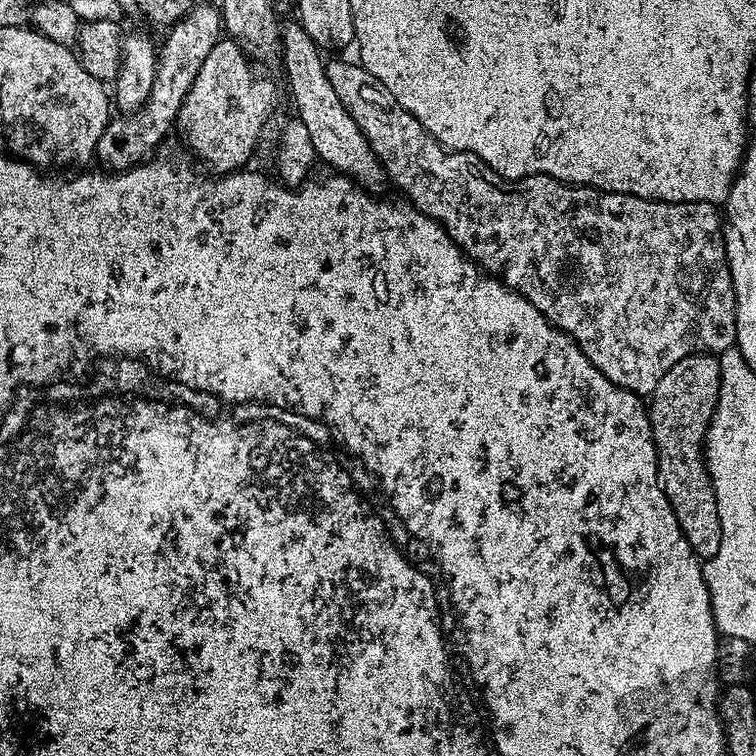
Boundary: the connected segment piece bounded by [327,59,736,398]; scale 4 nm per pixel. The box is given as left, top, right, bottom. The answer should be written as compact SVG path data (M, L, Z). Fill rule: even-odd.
M331 60L327 61L328 77L330 86L334 86L334 91L338 93L338 99L342 106L358 122L362 134L368 140L372 153L380 159L380 165L384 168L387 179L393 180L400 188L408 191L407 199L420 212L425 212L430 218L434 218L450 234L452 241L460 247L466 255L480 265L483 271L492 274L502 274L502 279L509 288L512 288L518 294L522 294L538 310L542 310L545 318L552 321L556 328L560 328L564 333L575 342L614 382L619 388L625 388L635 392L641 398L651 397L652 391L658 386L662 374L674 366L674 362L682 362L682 358L687 356L698 356L701 354L719 354L725 352L728 348L733 347L736 343L736 295L732 285L732 275L728 269L728 259L724 253L724 234L722 231L722 216L718 211L717 205L707 204L706 202L690 202L689 204L671 204L661 200L643 200L637 196L627 196L621 192L602 192L598 188L590 188L579 184L566 184L563 180L556 180L553 176L528 176L525 180L506 180L499 176L494 169L486 166L486 162L479 160L473 152L454 152L445 150L433 136L426 131L359 63L348 60Z

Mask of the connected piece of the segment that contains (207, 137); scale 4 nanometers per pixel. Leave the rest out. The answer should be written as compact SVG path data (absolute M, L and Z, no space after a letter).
M217 40L176 115L181 138L200 155L202 163L213 168L213 173L235 172L247 165L244 163L251 158L260 130L276 104L275 82L259 76L252 67L248 53L235 40Z

